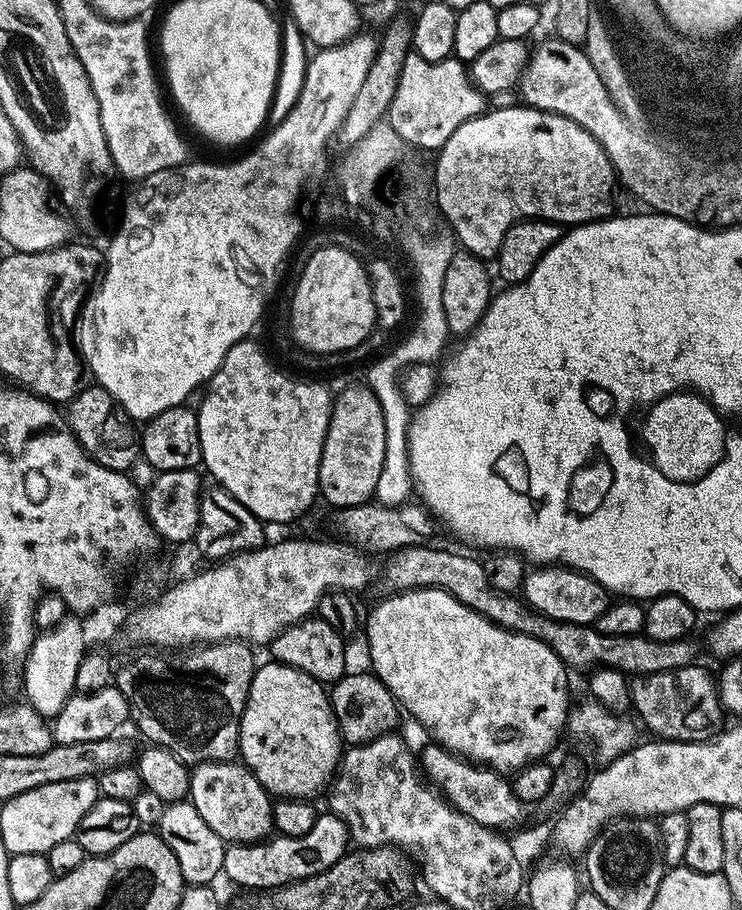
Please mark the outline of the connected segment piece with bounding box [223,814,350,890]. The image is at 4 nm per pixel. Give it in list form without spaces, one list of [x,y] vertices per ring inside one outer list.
[[[317,815],[310,834],[301,836],[273,835],[267,842],[258,844],[228,844],[224,850],[225,877],[229,876],[240,890],[271,890],[293,884],[296,880],[316,876],[334,866],[349,851],[348,828],[337,816]]]

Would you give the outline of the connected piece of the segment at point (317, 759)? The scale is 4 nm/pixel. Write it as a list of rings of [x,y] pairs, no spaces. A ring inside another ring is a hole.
[[[279,662],[267,663],[261,663],[252,675],[248,701],[244,703],[244,713],[240,719],[238,756],[244,767],[252,771],[254,778],[258,778],[260,785],[273,797],[312,798],[315,792],[325,791],[342,759],[340,728],[329,701],[329,693],[325,685],[302,670]]]

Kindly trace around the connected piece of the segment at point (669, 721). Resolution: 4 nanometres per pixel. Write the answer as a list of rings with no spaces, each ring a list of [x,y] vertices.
[[[693,662],[685,666],[685,668],[676,668],[673,672],[655,672],[649,676],[637,676],[631,681],[631,707],[636,710],[637,714],[640,715],[640,720],[645,724],[646,727],[652,731],[652,734],[655,734],[657,737],[666,739],[666,740],[706,740],[711,741],[713,737],[717,735],[718,729],[721,727],[720,719],[726,716],[726,713],[720,702],[720,694],[718,691],[717,681],[714,679],[713,673],[712,676],[704,668],[699,668],[699,663]]]

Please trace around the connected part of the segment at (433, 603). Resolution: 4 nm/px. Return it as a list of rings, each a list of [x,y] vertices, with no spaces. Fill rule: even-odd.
[[[412,588],[409,592],[397,591],[396,596],[388,596],[368,616],[368,656],[372,659],[371,671],[388,687],[397,705],[406,713],[409,712],[426,731],[435,743],[457,756],[477,765],[487,766],[501,774],[512,774],[517,770],[545,759],[544,756],[556,744],[560,731],[565,731],[570,720],[570,703],[568,704],[568,675],[569,669],[538,638],[523,636],[517,632],[507,632],[499,628],[482,614],[470,610],[470,606],[462,606],[458,598],[446,594],[441,588]]]

